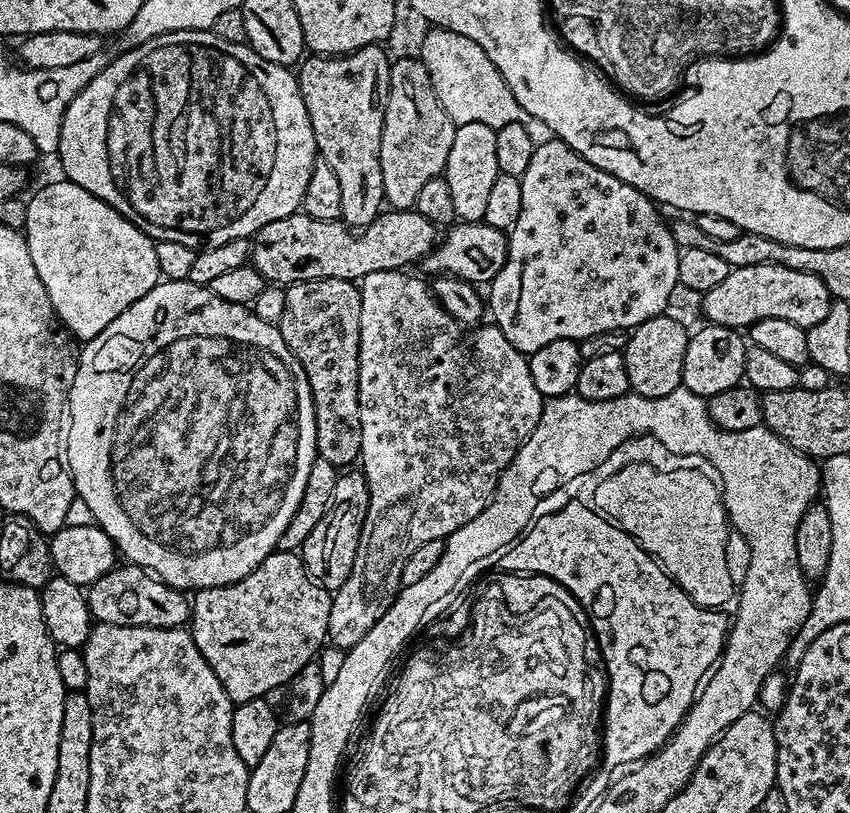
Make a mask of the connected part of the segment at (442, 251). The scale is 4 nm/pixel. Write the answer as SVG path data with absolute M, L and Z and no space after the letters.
M457 222L443 233L436 247L424 257L422 267L432 278L453 276L455 280L465 280L473 286L491 285L492 279L506 266L508 238L505 229L495 228L483 222Z

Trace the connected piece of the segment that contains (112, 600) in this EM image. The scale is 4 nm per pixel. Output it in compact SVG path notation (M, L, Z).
M131 562L121 563L87 585L86 595L93 621L102 624L178 628L190 620L190 600L181 589L170 587L147 568L139 568Z

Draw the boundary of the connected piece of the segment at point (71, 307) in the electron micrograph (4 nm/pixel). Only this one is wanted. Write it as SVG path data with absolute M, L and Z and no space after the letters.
M67 178L59 179L38 189L32 197L27 197L22 231L24 239L28 241L34 270L38 270L38 278L42 278L46 294L50 294L57 321L77 341L87 342L102 334L102 330L106 330L106 326L110 326L110 322L114 322L114 318L118 318L122 310L138 302L138 298L142 298L161 283L162 277L158 270L158 254L152 237L131 224L118 210L114 210L94 194L82 190L82 186Z

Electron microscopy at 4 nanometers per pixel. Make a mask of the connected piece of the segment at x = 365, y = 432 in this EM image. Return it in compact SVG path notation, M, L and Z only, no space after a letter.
M378 270L374 274L366 274L359 281L360 290L360 365L358 366L358 394L360 395L360 417L362 418L362 446L360 447L359 467L362 469L368 489L370 490L370 506L366 514L366 522L362 526L358 554L354 558L354 570L350 578L342 587L334 592L328 619L327 639L331 647L347 650L358 642L382 614L396 599L397 592L402 585L402 566L406 566L406 558L418 550L418 546L426 546L426 542L444 540L454 530L466 526L470 518L478 518L482 510L491 502L492 495L496 492L496 483L500 476L510 466L510 462L524 445L524 441L538 426L538 418L542 418L545 396L534 386L534 378L530 378L528 356L518 351L515 346L502 334L495 323L488 322L483 326L465 330L460 321L453 318L449 312L440 305L436 293L428 288L416 276L407 276L404 270L387 272Z

